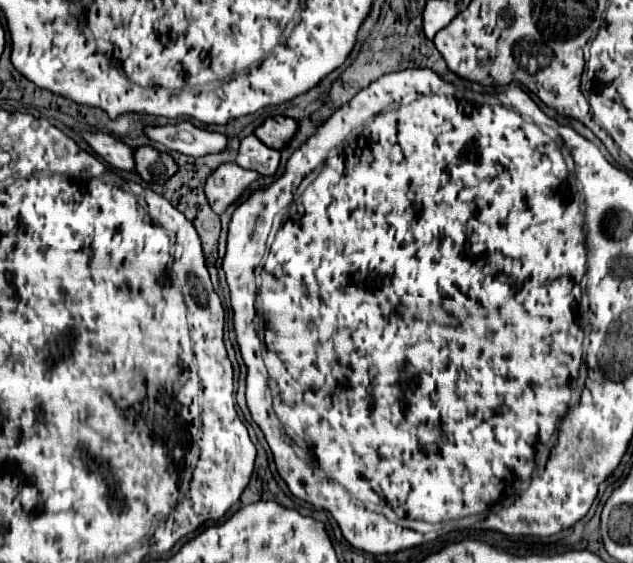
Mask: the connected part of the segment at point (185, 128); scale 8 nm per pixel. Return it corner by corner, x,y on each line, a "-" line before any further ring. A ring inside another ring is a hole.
189,120
179,124
167,124
167,126
147,126
145,134
149,140
159,142
169,150
175,150
187,156
215,154
215,152
221,152
227,144
225,134
197,128

